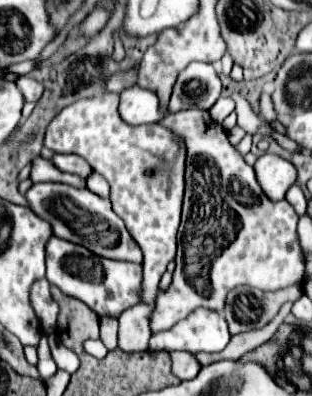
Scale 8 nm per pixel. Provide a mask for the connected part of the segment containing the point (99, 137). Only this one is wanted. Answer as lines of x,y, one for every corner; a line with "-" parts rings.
101,95
79,99
65,107
47,127
45,147
55,153
75,153
111,185
113,211
127,223
127,231
143,251
143,297
141,303
119,317
119,349
133,353
147,349
155,293
167,263
175,259
175,235
181,219
187,149
181,137
163,125
131,127
117,113
119,97

